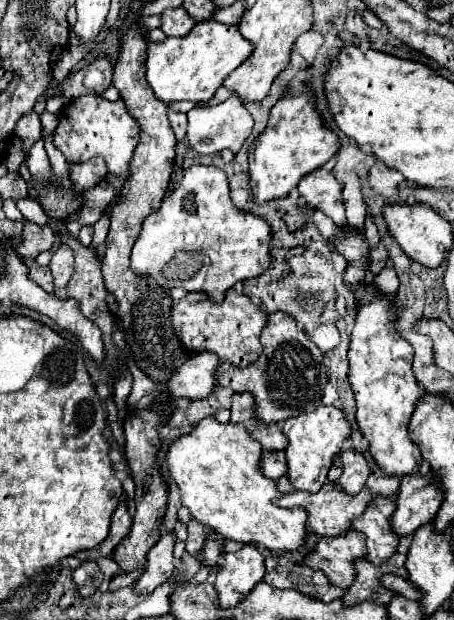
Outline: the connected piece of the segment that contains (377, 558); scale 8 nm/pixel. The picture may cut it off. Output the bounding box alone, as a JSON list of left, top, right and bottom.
[352,496,400,566]

